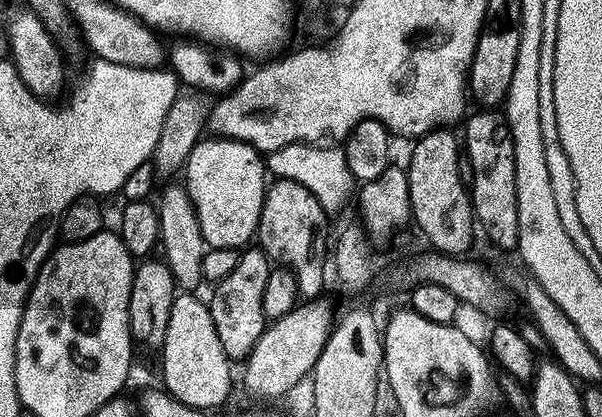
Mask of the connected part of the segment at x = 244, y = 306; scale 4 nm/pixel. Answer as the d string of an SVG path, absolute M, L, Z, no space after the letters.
M251 247L240 255L237 266L233 266L229 278L214 285L215 293L212 294L211 300L209 299L217 338L221 340L221 346L227 357L235 362L242 361L250 354L254 344L261 338L269 324L267 315L263 312L263 295L265 282L269 282L273 264L258 247Z

